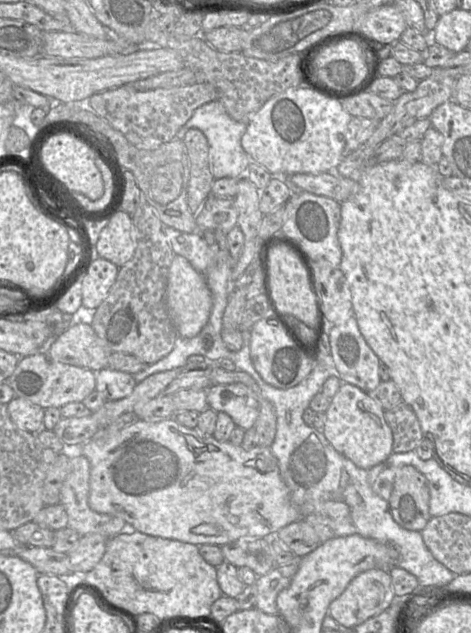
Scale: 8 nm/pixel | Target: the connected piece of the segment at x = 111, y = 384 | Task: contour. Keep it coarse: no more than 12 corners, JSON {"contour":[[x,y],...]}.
{"contour":[[104,368],[96,389],[106,401],[129,396],[137,382],[132,374]]}

